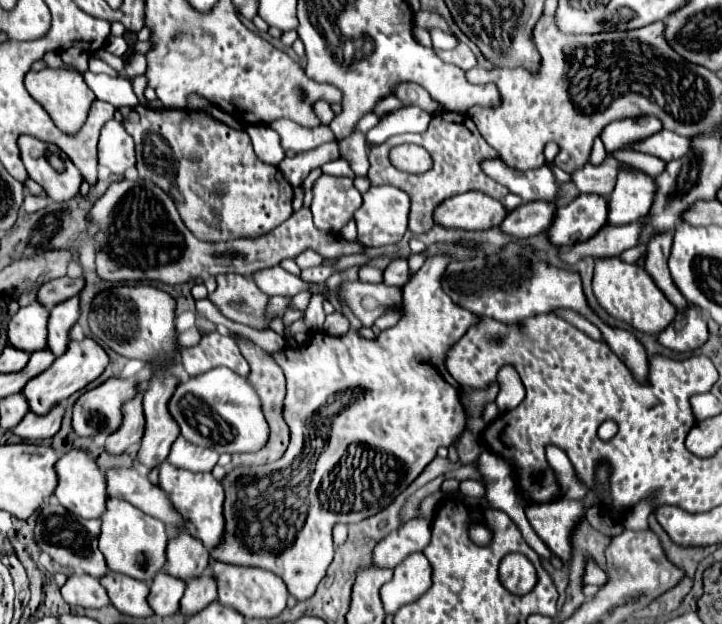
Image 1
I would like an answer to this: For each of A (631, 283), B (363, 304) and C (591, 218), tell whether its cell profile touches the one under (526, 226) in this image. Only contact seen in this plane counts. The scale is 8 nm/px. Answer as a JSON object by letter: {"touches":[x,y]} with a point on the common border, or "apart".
{"A":"apart","B":"apart","C":{"touches":[552,221]}}

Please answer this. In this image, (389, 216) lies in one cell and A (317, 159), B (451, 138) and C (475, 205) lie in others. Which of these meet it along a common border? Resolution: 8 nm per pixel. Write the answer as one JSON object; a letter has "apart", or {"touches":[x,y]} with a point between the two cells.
{"A":"apart","B":{"touches":[410,203]},"C":"apart"}

